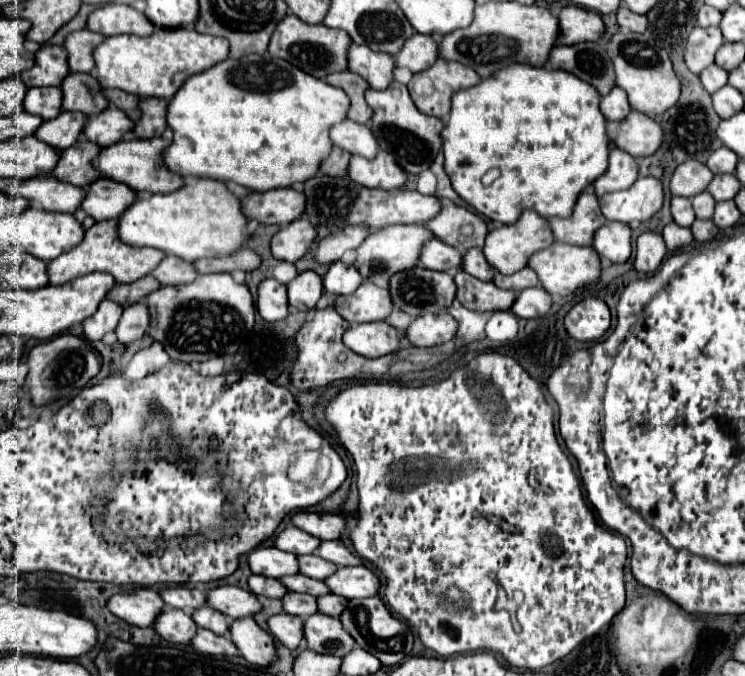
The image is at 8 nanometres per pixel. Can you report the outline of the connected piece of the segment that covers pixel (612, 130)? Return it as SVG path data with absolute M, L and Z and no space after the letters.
M632 110L622 122L608 122L606 130L610 140L616 142L618 146L622 138L620 148L634 158L652 156L662 142L660 126L650 116L636 110Z

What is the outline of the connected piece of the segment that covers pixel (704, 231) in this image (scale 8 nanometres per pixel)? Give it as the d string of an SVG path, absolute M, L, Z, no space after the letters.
M696 220L690 230L698 242L708 242L718 234L718 228L714 226L712 220Z

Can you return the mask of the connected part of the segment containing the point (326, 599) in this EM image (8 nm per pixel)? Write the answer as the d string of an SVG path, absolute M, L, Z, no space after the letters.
M326 594L326 596L320 596L318 598L318 608L322 614L328 614L328 616L340 616L340 610L344 610L344 602L348 602L346 598L340 598L336 594Z

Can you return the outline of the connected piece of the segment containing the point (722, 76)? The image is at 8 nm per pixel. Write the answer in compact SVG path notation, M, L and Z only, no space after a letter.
M712 64L712 66L708 66L708 68L700 74L700 80L702 80L704 88L706 88L710 94L714 94L716 90L720 90L720 88L724 88L724 86L728 84L728 72L726 72L724 68Z

